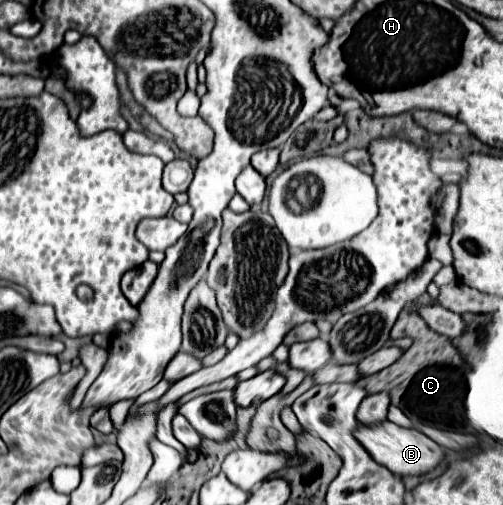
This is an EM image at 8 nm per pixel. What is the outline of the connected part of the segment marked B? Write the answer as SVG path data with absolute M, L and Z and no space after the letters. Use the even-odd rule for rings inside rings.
M389 420L377 426L359 426L355 436L365 446L365 450L373 456L375 462L389 468L397 476L423 476L435 470L445 458L445 450L437 442L433 442L429 436L413 428L401 428Z

